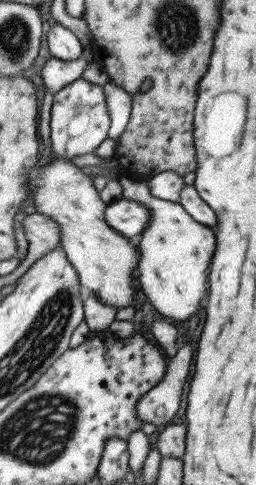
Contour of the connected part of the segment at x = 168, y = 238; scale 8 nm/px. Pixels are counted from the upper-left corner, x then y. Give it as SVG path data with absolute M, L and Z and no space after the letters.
M119 175L117 180L122 186L120 198L136 201L148 209L148 224L135 238L140 258L134 272L141 298L166 318L182 323L188 321L200 313L206 296L208 283L205 274L216 244L213 229L198 224L180 203L150 196L142 179Z

